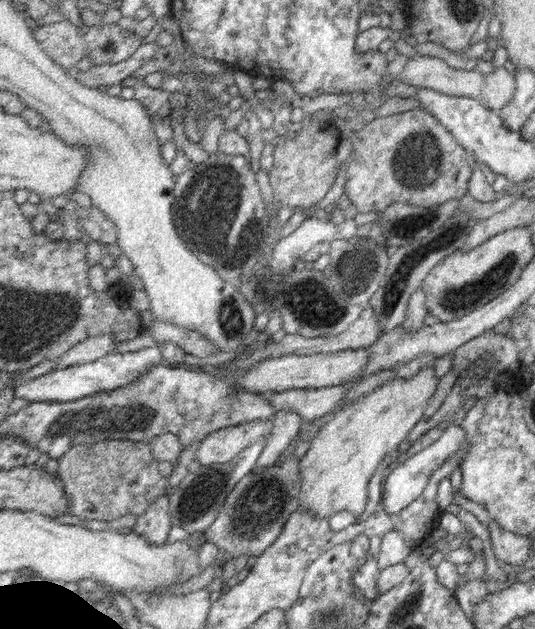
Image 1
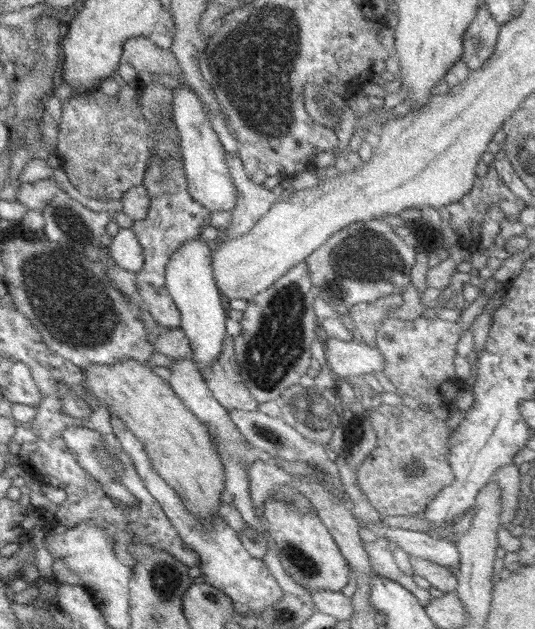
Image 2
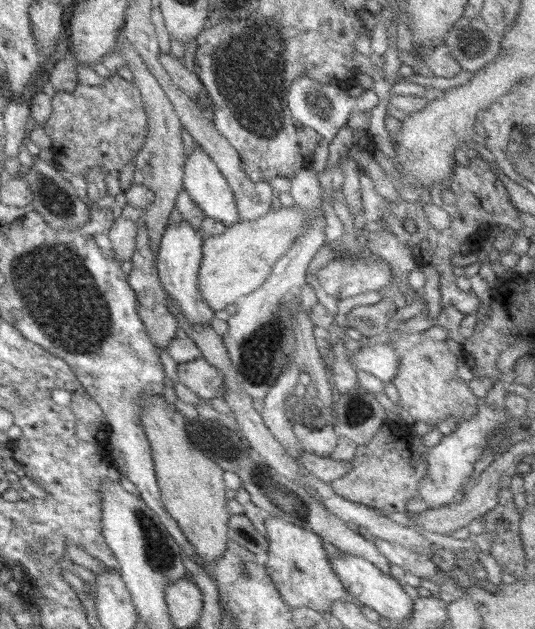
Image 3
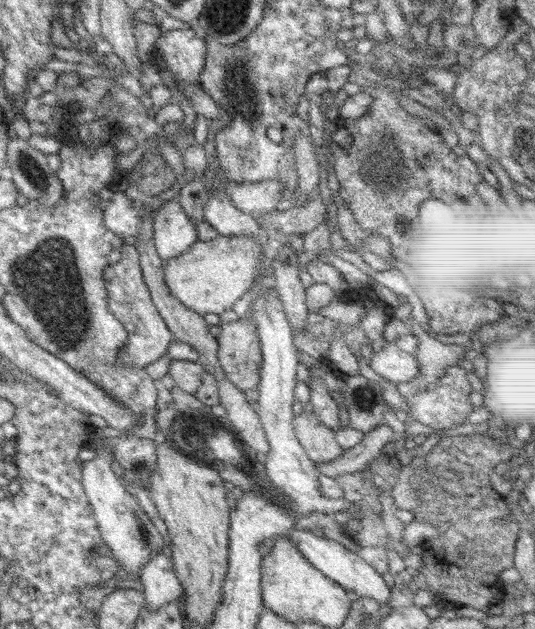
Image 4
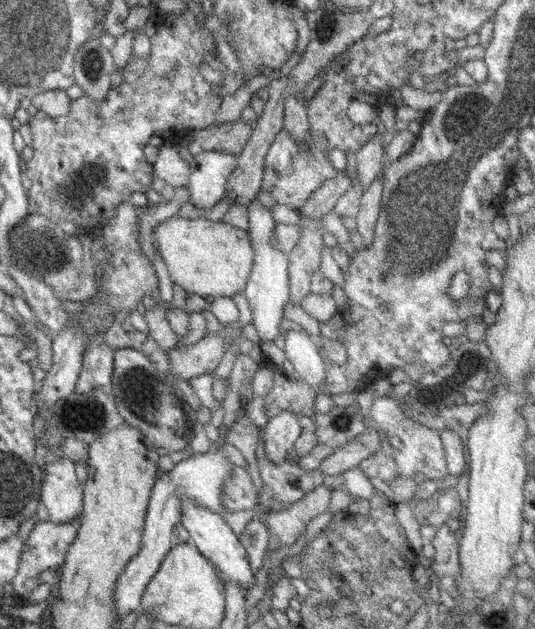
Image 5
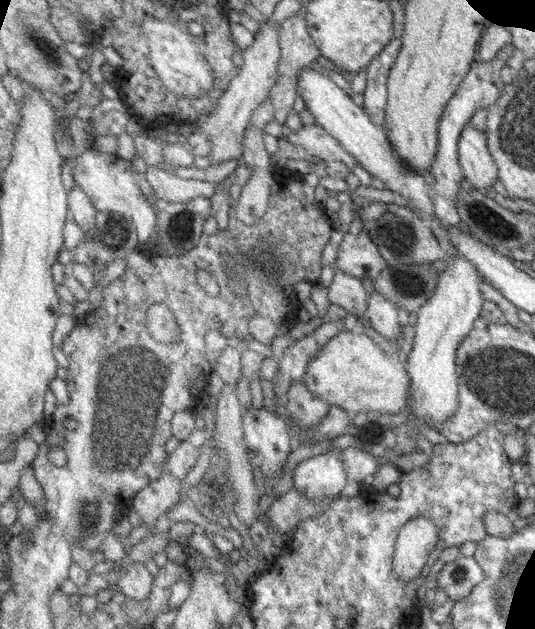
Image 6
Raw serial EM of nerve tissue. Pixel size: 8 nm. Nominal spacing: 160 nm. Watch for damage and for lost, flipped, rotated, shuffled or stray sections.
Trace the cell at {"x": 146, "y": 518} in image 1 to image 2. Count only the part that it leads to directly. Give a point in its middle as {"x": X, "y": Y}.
{"x": 36, "y": 196}

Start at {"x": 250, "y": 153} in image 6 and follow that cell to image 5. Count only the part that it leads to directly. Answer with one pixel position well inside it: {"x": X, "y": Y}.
{"x": 281, "y": 433}

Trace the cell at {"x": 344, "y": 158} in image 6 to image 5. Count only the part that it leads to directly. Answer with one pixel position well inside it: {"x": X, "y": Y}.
{"x": 237, "y": 494}

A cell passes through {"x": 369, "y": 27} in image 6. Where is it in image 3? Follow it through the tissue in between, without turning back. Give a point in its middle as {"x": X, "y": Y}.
{"x": 296, "y": 561}

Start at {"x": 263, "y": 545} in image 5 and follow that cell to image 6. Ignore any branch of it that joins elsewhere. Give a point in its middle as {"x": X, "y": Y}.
{"x": 298, "y": 50}

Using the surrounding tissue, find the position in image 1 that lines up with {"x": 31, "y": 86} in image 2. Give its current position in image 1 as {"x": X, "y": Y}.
{"x": 43, "y": 555}

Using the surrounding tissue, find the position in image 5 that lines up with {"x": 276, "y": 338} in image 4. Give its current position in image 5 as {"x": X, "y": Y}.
{"x": 267, "y": 339}

